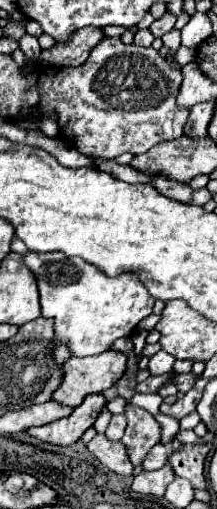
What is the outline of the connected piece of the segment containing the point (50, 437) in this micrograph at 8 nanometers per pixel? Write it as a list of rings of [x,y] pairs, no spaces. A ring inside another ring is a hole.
[[[101,393],[87,395],[85,401],[79,407],[75,407],[69,417],[63,417],[55,423],[47,423],[41,427],[31,427],[27,429],[27,433],[53,445],[73,445],[95,423],[105,405],[107,399]]]

